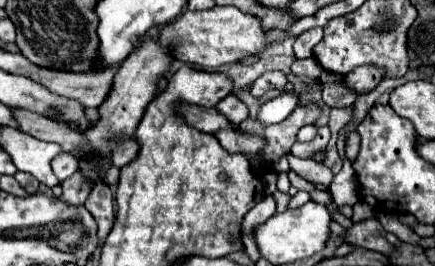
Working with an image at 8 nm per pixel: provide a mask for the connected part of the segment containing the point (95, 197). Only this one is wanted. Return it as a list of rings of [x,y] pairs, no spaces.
[[[99,182],[93,186],[89,198],[85,200],[85,208],[93,214],[99,230],[99,242],[103,242],[113,226],[115,220],[115,208],[113,208],[113,194],[107,184]]]

